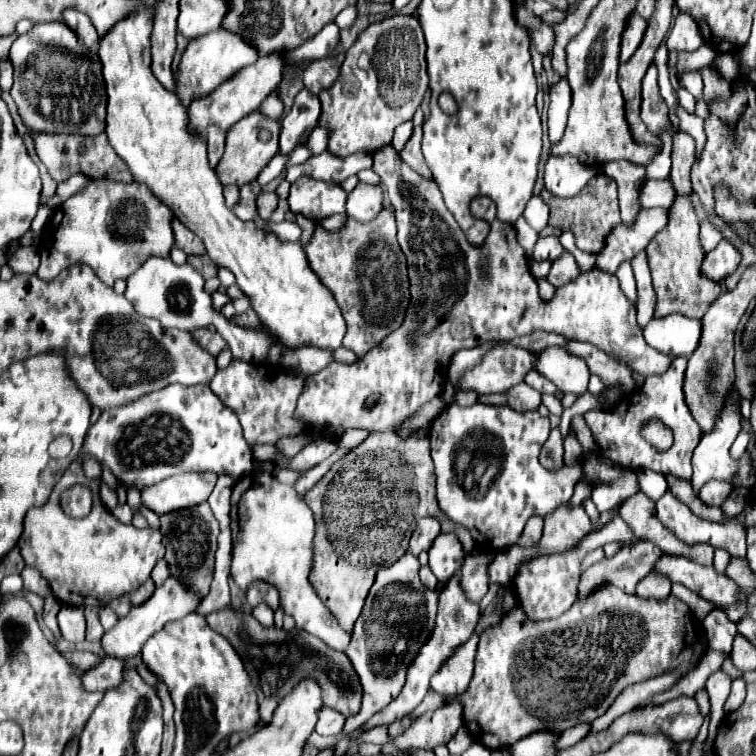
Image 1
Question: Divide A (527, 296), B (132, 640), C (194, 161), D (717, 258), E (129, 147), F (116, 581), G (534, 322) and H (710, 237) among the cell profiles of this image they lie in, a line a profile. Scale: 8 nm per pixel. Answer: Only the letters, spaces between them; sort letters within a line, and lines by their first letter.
A G
B
C E
D
F
H

